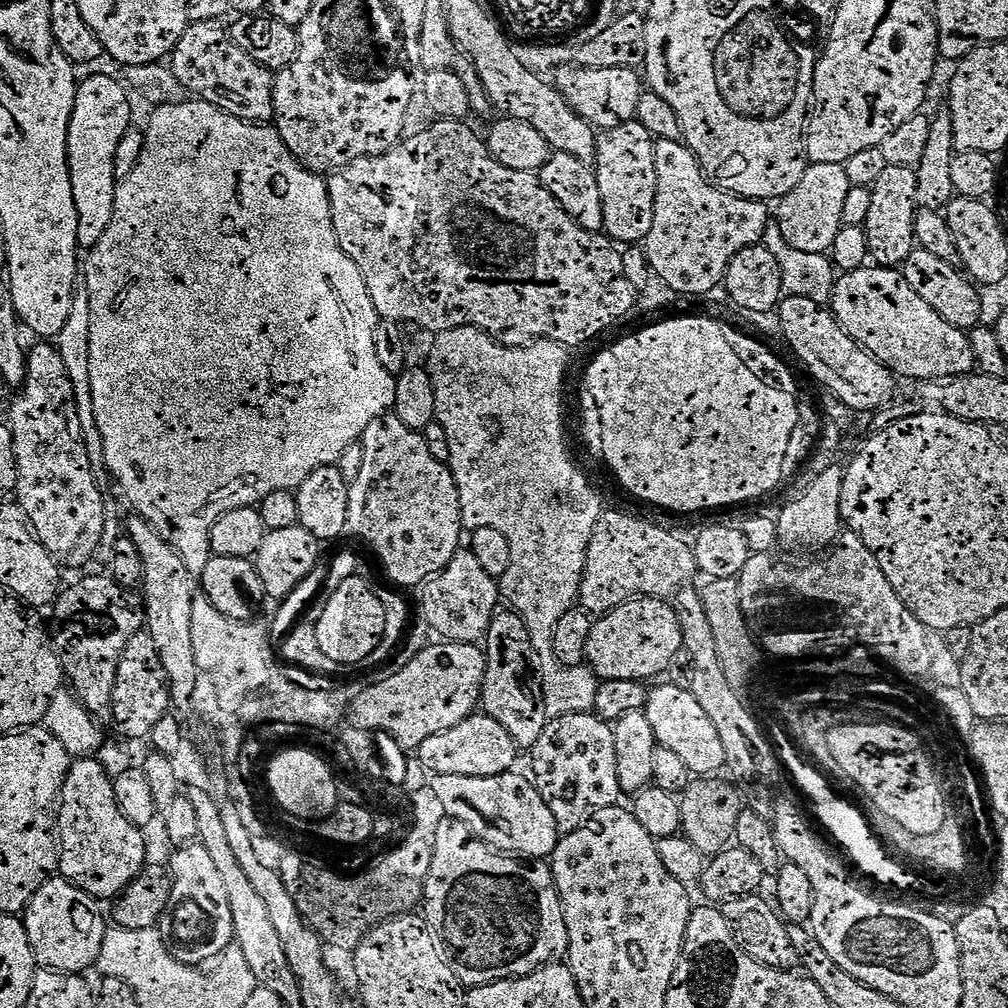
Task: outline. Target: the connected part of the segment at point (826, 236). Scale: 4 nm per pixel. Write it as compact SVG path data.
M809 163L802 174L802 182L779 201L780 209L774 212L774 219L786 242L803 253L831 253L835 238L845 225L843 210L852 187L845 165Z

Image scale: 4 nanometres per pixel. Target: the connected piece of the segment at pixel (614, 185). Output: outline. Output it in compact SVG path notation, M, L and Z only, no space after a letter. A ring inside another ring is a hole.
M637 119L601 131L596 137L594 167L598 178L598 190L602 190L603 231L617 245L639 245L650 234L650 228L654 223L655 194L658 186L658 174L655 173L655 146L656 140L650 134L650 130L646 130L646 126L642 126Z

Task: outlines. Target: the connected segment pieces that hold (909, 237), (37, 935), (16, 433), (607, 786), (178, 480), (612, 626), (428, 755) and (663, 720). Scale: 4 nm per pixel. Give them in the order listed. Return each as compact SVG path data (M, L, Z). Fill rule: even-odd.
M888 164L870 189L873 196L870 214L863 225L868 239L868 254L879 267L896 268L903 265L904 259L910 255L913 248L917 247L914 234L914 222L918 211L916 168Z
M68 879L47 880L38 894L30 898L22 913L24 929L30 938L37 965L41 969L55 969L58 972L87 973L87 968L91 969L95 965L102 950L106 912L100 906L99 899L84 893Z
M36 342L33 348L27 349L26 355L28 369L24 385L11 397L12 409L6 417L6 423L12 429L14 458L18 470L14 500L25 512L35 536L49 554L57 561L64 564L66 562L70 567L76 568L79 564L86 563L91 556L93 558L97 555L103 534L103 508L106 496L95 481L83 442L73 385L55 343Z
M591 713L560 715L547 721L531 748L532 781L550 807L561 835L580 828L589 812L615 807L621 801L613 732L607 721L594 719Z
M189 98L181 104L153 107L150 113L152 113L152 117L148 120L148 132L143 133L142 158L138 158L138 166L134 166L134 170L130 170L130 174L123 176L117 183L114 214L110 218L110 226L106 226L106 234L102 234L102 238L98 238L98 242L87 253L88 261L85 264L83 261L82 264L82 284L88 290L90 306L90 385L94 402L94 420L98 424L98 431L102 436L102 447L105 451L105 466L114 481L115 487L120 487L121 494L128 499L128 504L132 507L131 511L142 517L146 522L150 522L150 526L154 526L154 530L158 530L158 534L162 534L162 538L166 538L166 542L170 542L170 546L174 546L174 550L178 550L182 562L186 562L186 570L199 574L206 566L206 562L213 556L212 549L208 546L208 535L214 526L214 522L218 522L218 518L222 518L222 514L226 514L230 510L259 505L272 491L297 490L306 478L309 478L310 474L314 470L318 470L319 467L339 465L340 459L344 456L344 451L351 444L353 447L359 441L366 430L366 426L370 426L370 422L374 422L374 418L385 415L393 407L395 402L394 376L388 373L378 360L354 360L352 346L346 344L346 332L350 332L346 312L338 310L338 298L330 290L326 274L322 270L324 262L320 262L320 260L340 260L338 264L342 264L342 266L346 262L346 258L344 260L336 258L344 251L334 230L327 179L315 172L307 172L290 154L286 142L282 142L282 138L276 133L275 127L265 126L263 123L251 120L239 120L205 100ZM312 282L318 282L322 286L322 290L324 290L322 295L315 297L310 294ZM326 360L328 362L354 360L356 364L326 364ZM334 368L356 368L358 372L334 372Z
M633 597L601 615L587 641L589 667L601 681L648 681L664 673L683 651L682 632L675 607L661 597Z
M473 714L458 722L458 726L450 726L450 730L434 734L434 738L426 738L418 749L418 760L429 773L438 776L462 774L462 778L490 778L513 771L517 767L516 754L517 744L505 726L485 714Z
M660 684L657 688L654 686L648 688L648 700L644 703L642 709L646 718L649 719L650 727L654 730L654 738L656 739L657 745L659 747L665 748L666 750L671 750L677 752L682 759L686 761L686 766L691 770L693 777L715 777L717 774L723 773L726 768L726 750L722 750L722 738L718 738L718 729L714 727L714 722L710 722L710 717L706 715L706 710L702 710L702 706L698 702L698 698L694 698L694 694L688 691L687 687L681 686L680 688L676 684Z

